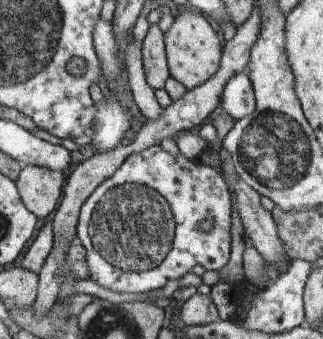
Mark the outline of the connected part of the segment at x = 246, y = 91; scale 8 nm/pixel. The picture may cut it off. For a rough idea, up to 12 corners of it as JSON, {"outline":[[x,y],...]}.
{"outline":[[248,72],[234,74],[221,94],[237,121],[255,109]]}

